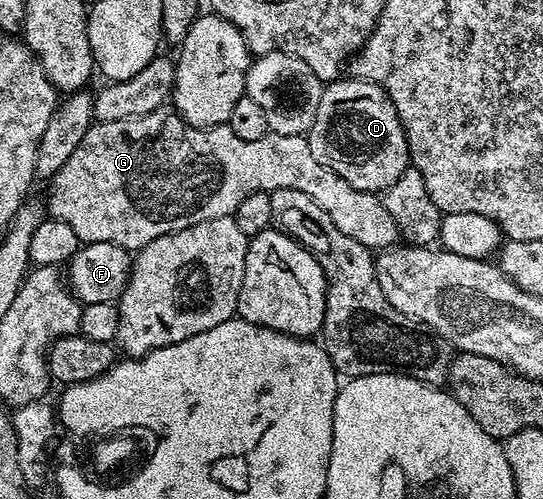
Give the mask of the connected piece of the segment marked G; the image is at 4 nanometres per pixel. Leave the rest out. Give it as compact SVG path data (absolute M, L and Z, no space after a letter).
M163 106L144 114L140 118L128 118L120 122L93 123L80 146L60 166L60 170L49 181L50 193L44 208L53 219L68 222L76 230L79 241L112 242L127 250L148 246L152 238L196 226L196 222L208 222L212 218L234 216L240 202L251 192L272 193L281 188L304 190L340 226L348 238L356 238L365 248L389 250L399 243L400 233L392 214L384 206L382 196L356 190L340 174L328 166L316 162L310 142L306 136L275 136L256 138L256 142L244 142L232 134L229 123L211 128L193 128L183 116Z

